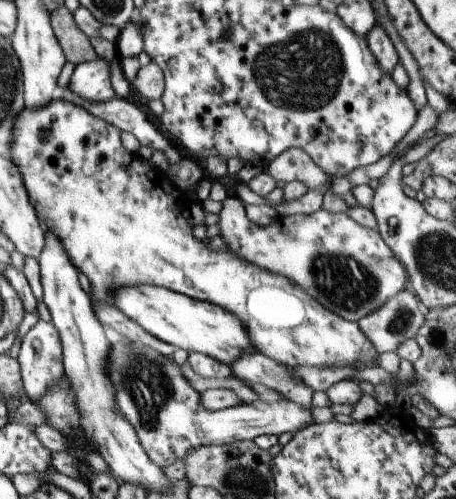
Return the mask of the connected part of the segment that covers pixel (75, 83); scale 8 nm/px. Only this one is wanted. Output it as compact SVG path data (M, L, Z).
M98 57L95 61L76 65L68 86L89 103L103 103L116 97L110 77L109 61Z

